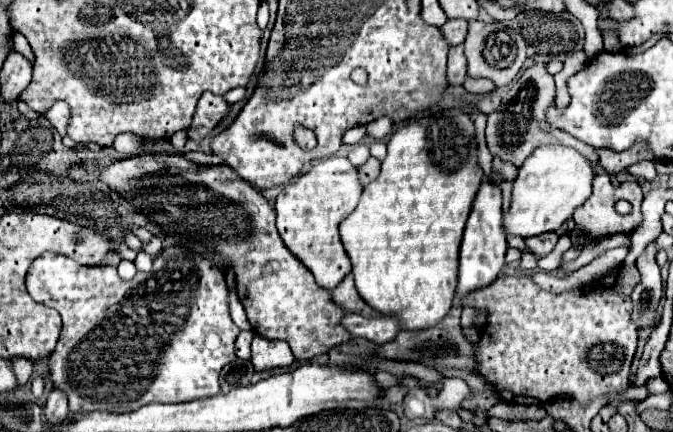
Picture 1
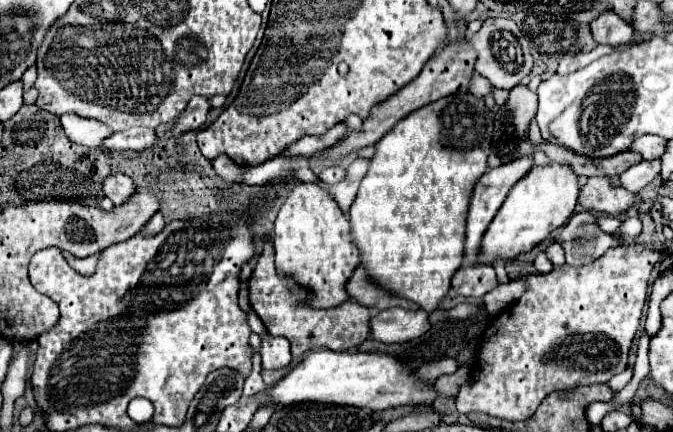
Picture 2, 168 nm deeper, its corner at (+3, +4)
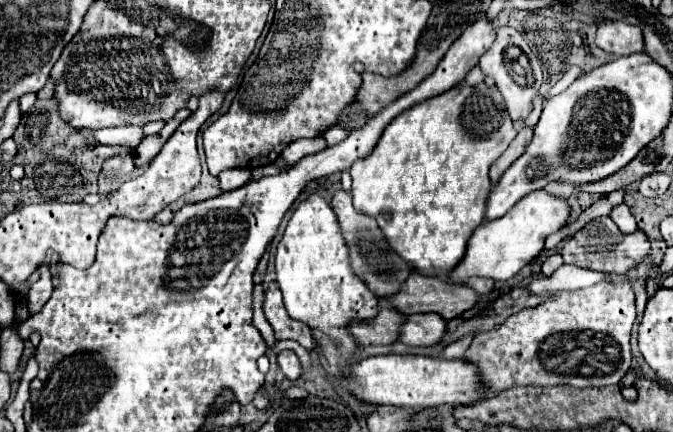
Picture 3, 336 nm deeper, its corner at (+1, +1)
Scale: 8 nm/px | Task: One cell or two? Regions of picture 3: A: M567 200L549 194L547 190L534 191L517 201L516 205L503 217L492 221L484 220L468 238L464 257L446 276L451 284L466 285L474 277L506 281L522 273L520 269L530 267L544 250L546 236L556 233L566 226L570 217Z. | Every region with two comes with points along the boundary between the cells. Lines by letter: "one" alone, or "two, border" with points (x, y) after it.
A: one

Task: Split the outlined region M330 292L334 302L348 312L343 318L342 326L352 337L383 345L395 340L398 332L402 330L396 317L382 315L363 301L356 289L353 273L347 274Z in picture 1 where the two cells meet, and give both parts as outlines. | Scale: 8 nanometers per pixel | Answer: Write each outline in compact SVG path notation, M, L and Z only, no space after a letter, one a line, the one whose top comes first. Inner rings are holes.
M353 273L347 274L343 281L330 292L334 302L341 306L345 312L359 314L366 318L380 315L377 310L374 310L367 302L363 301L362 296L359 295Z
M348 313L343 318L342 326L352 337L364 338L378 345L392 342L402 330L396 317L382 314L366 318L359 314Z

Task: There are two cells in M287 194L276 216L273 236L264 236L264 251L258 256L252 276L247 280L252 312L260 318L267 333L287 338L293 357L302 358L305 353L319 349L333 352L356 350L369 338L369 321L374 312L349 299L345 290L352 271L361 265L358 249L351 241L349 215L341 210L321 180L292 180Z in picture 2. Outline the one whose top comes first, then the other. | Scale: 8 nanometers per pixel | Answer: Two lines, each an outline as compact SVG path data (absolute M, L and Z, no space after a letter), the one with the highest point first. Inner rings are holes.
M292 180L287 194L272 236L277 271L313 292L312 307L330 308L347 302L345 285L352 271L361 265L358 249L351 241L349 215L341 210L321 180Z
M264 236L264 248L258 256L252 276L247 280L248 299L252 312L260 318L267 333L282 336L290 342L293 357L304 356L311 350L327 349L333 352L356 350L369 338L369 321L374 312L348 299L330 308L312 307L313 292L296 282L294 278L279 274L275 264L273 237Z

